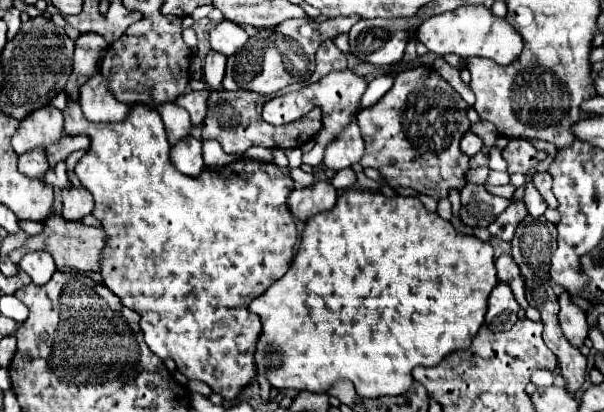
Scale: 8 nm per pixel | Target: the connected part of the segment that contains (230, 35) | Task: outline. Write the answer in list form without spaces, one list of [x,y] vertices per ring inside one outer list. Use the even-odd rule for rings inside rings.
[[[221,21],[215,29],[211,29],[209,33],[209,43],[211,43],[211,51],[217,51],[225,57],[231,57],[237,49],[241,49],[247,43],[247,33],[245,29],[241,29],[239,25],[231,23],[231,21]]]

